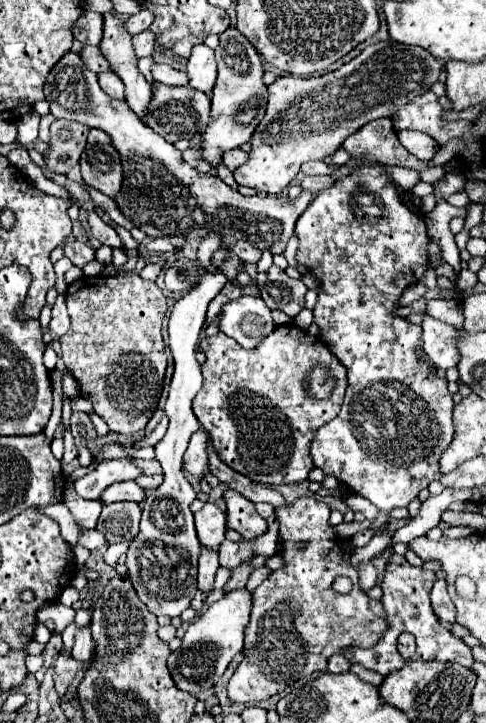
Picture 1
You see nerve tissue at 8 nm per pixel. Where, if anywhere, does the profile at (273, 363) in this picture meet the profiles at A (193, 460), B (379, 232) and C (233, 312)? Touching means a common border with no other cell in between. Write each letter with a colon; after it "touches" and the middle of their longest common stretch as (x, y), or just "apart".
A: touches (207, 432)
B: touches (343, 396)
C: touches (243, 346)

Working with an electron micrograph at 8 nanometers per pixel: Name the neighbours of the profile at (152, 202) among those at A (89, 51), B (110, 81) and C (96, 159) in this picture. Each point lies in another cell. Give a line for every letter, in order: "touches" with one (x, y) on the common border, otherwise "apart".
A: touches (85, 64)
B: touches (106, 92)
C: touches (122, 168)

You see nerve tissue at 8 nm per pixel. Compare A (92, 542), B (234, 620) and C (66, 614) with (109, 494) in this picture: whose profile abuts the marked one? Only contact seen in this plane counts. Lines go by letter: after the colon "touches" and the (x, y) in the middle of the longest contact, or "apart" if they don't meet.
A: apart
B: apart
C: apart

